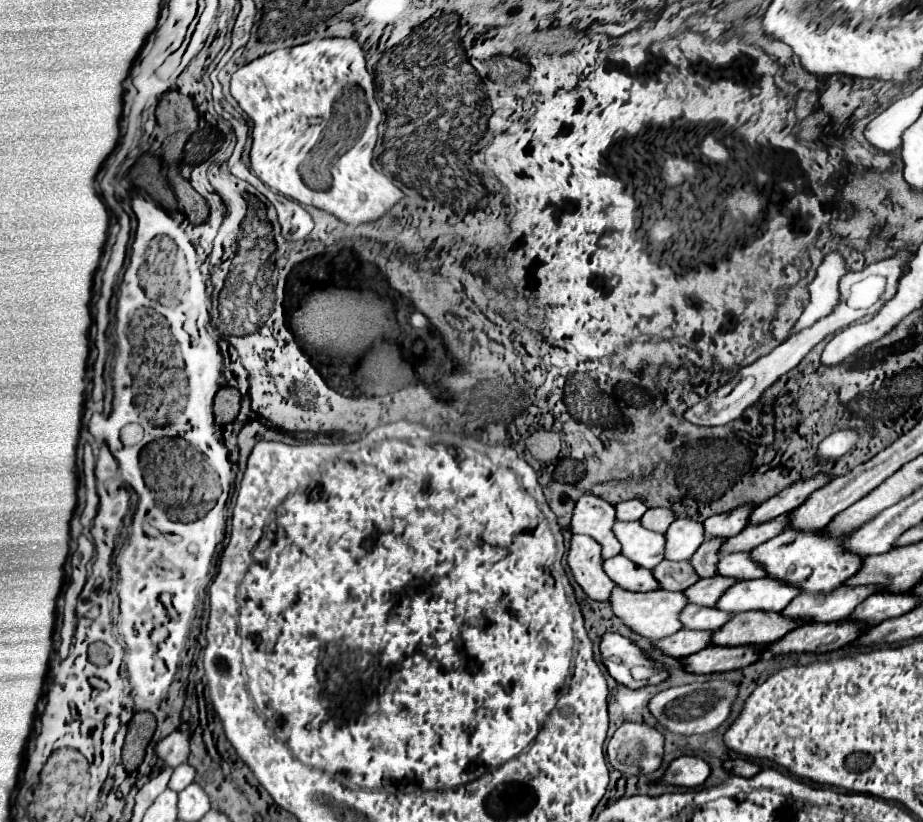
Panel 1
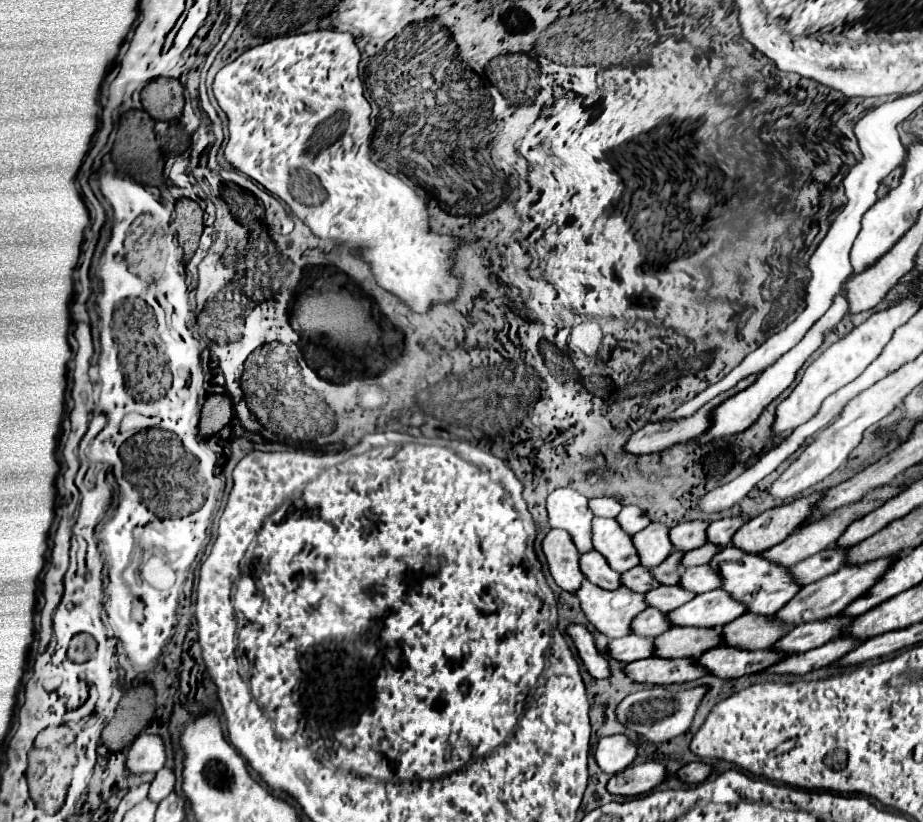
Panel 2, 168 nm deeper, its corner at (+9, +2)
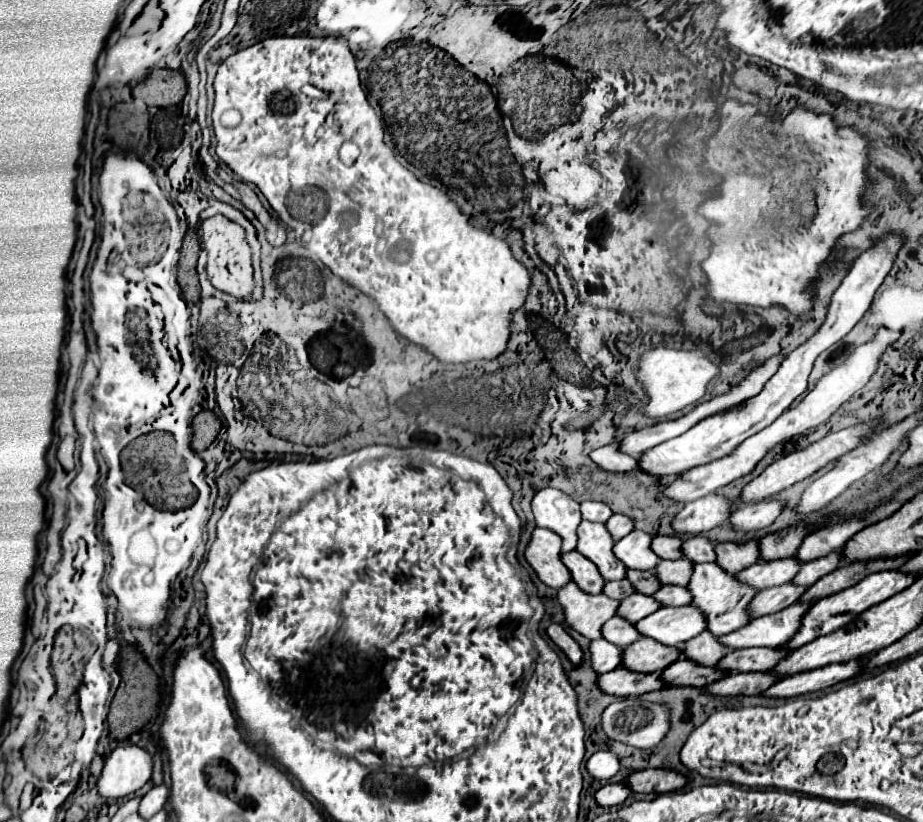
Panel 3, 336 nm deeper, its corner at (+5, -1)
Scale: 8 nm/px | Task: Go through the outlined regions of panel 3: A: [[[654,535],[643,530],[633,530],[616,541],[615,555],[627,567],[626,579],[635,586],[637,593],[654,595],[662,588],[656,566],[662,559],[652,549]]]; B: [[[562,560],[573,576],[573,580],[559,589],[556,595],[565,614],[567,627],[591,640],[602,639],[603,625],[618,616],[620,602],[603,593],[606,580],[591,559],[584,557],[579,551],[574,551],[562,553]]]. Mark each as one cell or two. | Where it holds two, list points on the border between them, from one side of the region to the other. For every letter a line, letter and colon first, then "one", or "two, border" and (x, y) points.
A: two, border (628, 569), (642, 569), (655, 570)
B: two, border (572, 581), (592, 594), (603, 593)

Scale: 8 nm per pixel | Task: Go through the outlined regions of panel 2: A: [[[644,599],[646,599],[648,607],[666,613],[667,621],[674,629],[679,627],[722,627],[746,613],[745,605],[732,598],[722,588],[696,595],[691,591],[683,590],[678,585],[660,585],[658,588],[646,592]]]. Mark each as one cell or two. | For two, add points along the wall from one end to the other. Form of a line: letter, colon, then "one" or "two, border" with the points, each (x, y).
A: two, border (696, 595), (689, 601), (678, 605), (666, 613)

